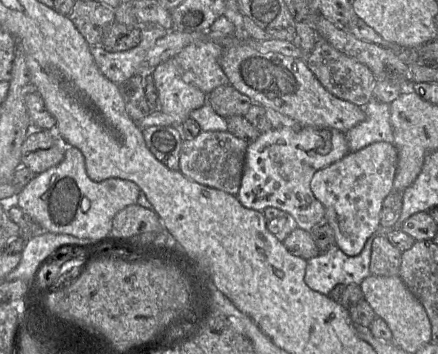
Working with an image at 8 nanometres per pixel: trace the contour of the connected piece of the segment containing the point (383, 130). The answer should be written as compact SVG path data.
M374 98L364 107L366 119L346 132L349 152L356 152L375 142L394 143L390 104Z

